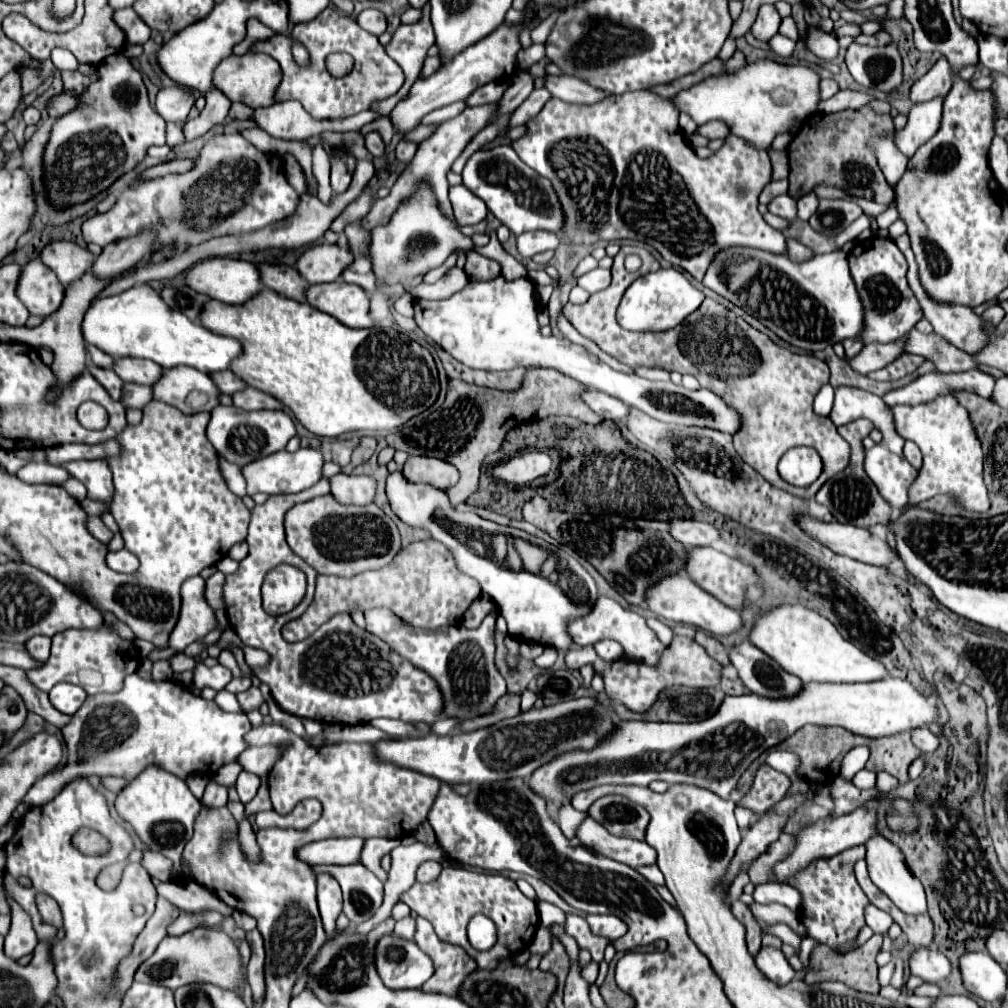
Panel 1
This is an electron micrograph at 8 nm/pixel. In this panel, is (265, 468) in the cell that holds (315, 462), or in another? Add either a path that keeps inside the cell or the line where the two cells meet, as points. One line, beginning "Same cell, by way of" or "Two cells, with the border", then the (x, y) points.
Same cell, by way of (292, 473)

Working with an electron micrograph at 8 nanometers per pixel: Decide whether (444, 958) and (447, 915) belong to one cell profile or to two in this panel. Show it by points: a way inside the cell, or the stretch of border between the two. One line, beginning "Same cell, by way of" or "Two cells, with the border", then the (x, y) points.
Two cells, with the border (419, 917), (425, 918), (425, 920), (428, 920), (433, 925), (435, 934), (441, 940), (461, 946), (469, 956), (473, 957), (478, 969)

